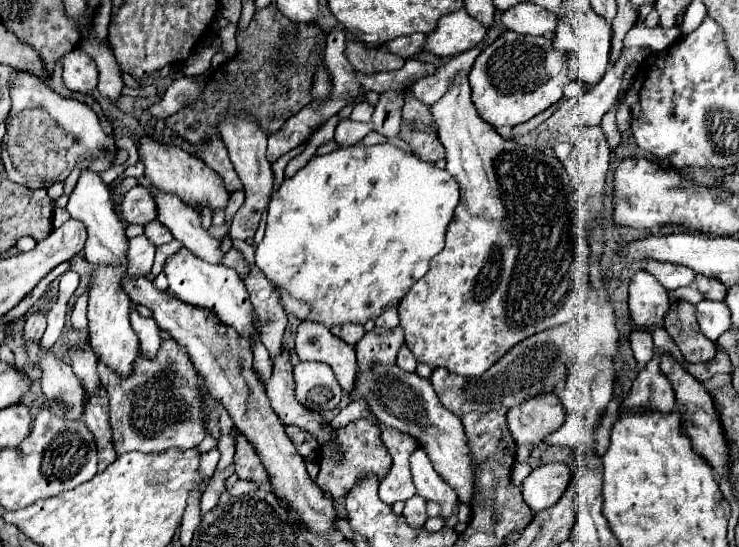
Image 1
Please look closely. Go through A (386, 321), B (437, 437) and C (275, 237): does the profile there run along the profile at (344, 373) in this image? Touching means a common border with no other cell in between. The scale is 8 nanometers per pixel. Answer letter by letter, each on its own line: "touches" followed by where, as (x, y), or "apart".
A: apart
B: touches (354, 382)
C: touches (321, 323)

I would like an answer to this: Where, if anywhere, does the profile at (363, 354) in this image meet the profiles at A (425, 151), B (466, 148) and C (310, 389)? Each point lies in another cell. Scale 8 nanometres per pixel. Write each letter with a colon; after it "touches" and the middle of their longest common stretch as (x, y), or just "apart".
A: apart
B: touches (403, 333)
C: apart

